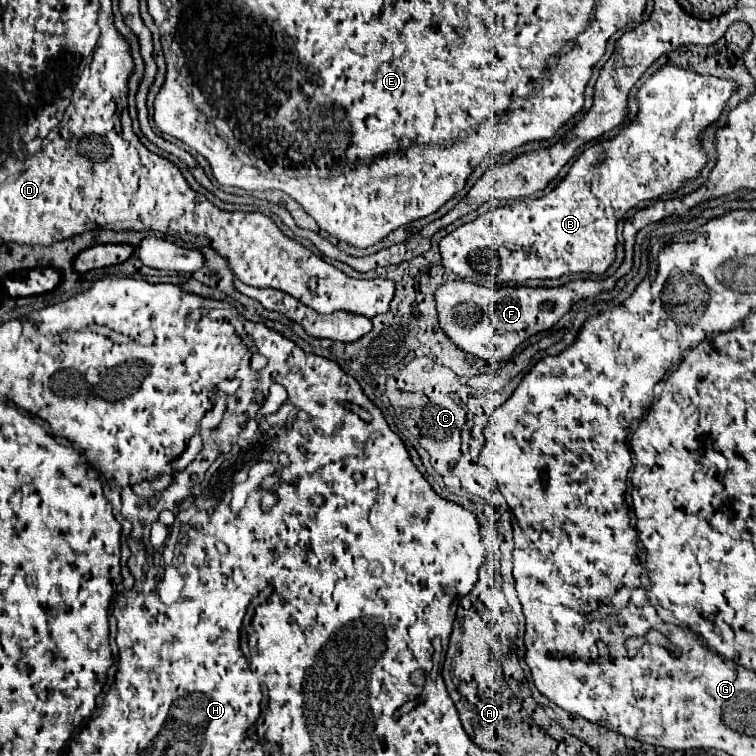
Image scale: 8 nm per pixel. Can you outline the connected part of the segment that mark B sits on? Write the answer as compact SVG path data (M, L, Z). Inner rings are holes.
M667 62L663 68L659 68L637 92L637 100L639 100L639 112L635 116L635 120L629 122L629 126L625 126L615 138L607 140L607 142L601 142L597 146L589 146L585 148L585 152L573 162L571 170L567 172L567 176L545 196L541 198L531 198L531 200L521 200L521 202L511 202L511 204L505 204L505 206L499 206L495 210L489 210L485 214L481 214L479 218L475 218L473 222L467 222L459 228L455 228L451 234L447 234L441 242L439 242L439 250L441 250L441 258L443 258L443 266L449 268L451 272L455 272L457 276L461 278L471 278L479 284L485 284L485 286L493 286L493 284L523 284L527 280L535 280L535 278L561 278L565 274L603 274L615 260L615 246L617 246L617 236L615 236L615 226L617 222L625 216L625 212L629 208L635 208L639 202L645 202L645 200L657 200L661 194L667 194L667 192L675 192L679 188L683 188L685 184L689 184L691 180L695 180L701 170L705 168L707 164L707 150L701 146L701 134L703 130L717 122L727 100L731 98L733 92L739 90L739 84L733 82L733 80L725 80L725 78L717 78L717 76L711 76L711 74L697 74L697 72L691 72L691 70L685 70L673 62ZM495 262L499 262L499 268L497 272L493 272L493 266Z

